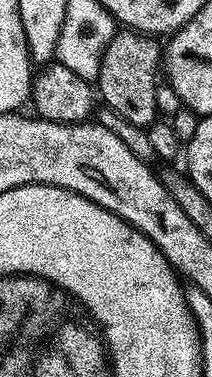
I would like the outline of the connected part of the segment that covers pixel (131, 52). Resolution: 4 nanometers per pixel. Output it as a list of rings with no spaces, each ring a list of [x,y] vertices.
[[[118,30],[102,54],[95,80],[100,102],[115,113],[127,117],[131,125],[148,128],[158,118],[157,75],[159,79],[162,59],[162,44],[154,36],[146,35],[144,31]]]

